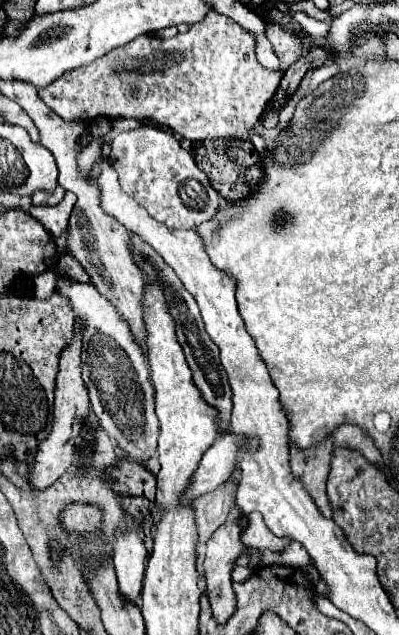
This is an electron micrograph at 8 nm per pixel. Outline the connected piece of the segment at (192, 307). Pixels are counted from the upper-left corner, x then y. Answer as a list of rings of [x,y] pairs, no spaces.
[[[130,234],[130,252],[132,252],[132,260],[138,264],[138,268],[144,272],[144,276],[156,284],[160,284],[164,296],[166,296],[166,304],[168,304],[168,310],[170,310],[170,316],[174,318],[174,324],[176,324],[176,336],[178,336],[178,342],[184,350],[184,356],[186,356],[186,362],[192,370],[192,380],[196,384],[196,388],[202,392],[202,398],[212,406],[216,408],[216,424],[220,428],[220,434],[230,434],[230,412],[232,412],[232,390],[230,390],[230,384],[228,384],[228,376],[226,376],[226,370],[220,362],[220,350],[218,346],[210,340],[208,332],[204,330],[204,322],[202,322],[202,316],[200,316],[200,310],[198,310],[198,304],[196,300],[192,298],[192,294],[184,288],[182,280],[172,272],[172,268],[164,262],[164,258],[160,258],[160,254],[156,254],[152,250],[152,246],[144,244],[144,240],[140,240],[140,236],[136,234]]]

